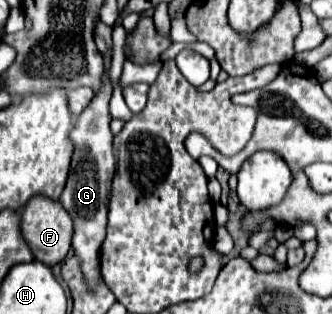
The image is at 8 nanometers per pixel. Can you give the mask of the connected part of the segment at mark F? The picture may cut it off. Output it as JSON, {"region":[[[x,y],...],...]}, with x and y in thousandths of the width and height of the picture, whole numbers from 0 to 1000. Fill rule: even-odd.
{"region":[[[99,627],[63,685],[63,748],[87,774],[87,793],[111,831],[142,850],[160,850],[196,825],[214,793],[214,748],[220,748],[220,704],[208,678],[184,659],[178,640],[154,640],[136,627]]]}

